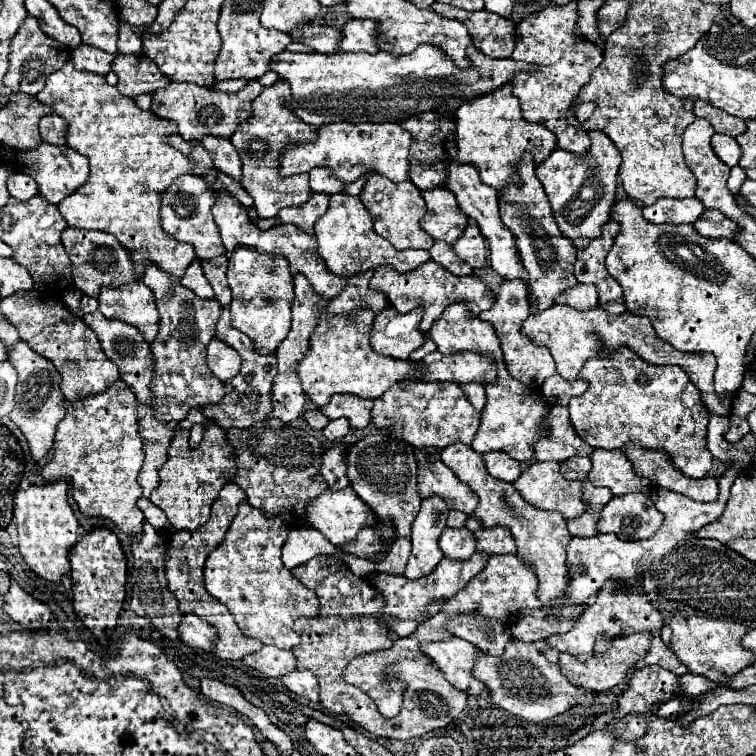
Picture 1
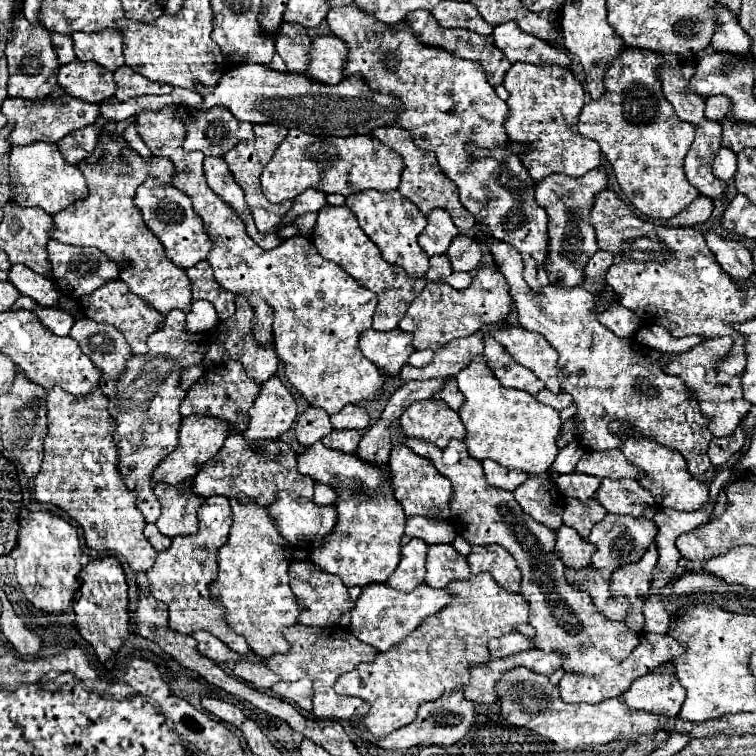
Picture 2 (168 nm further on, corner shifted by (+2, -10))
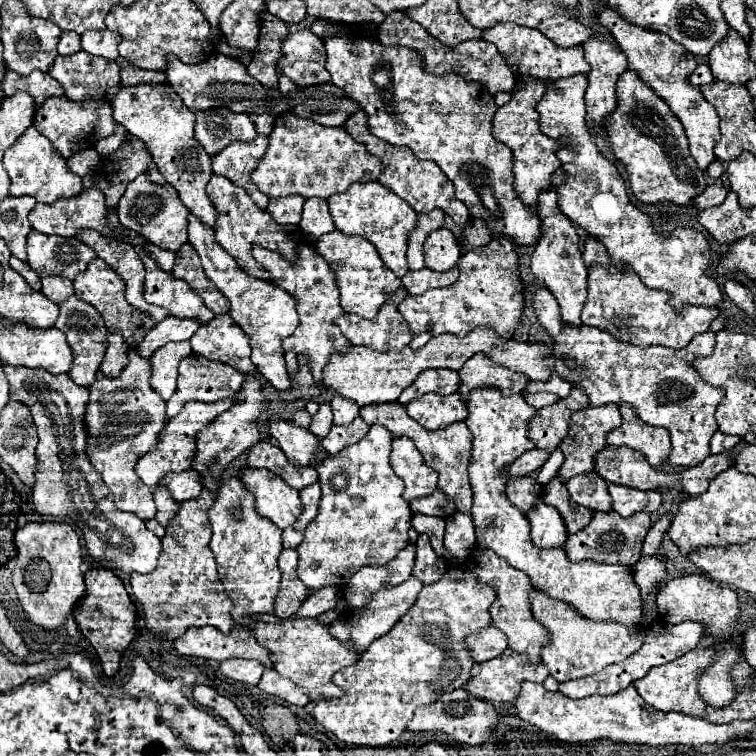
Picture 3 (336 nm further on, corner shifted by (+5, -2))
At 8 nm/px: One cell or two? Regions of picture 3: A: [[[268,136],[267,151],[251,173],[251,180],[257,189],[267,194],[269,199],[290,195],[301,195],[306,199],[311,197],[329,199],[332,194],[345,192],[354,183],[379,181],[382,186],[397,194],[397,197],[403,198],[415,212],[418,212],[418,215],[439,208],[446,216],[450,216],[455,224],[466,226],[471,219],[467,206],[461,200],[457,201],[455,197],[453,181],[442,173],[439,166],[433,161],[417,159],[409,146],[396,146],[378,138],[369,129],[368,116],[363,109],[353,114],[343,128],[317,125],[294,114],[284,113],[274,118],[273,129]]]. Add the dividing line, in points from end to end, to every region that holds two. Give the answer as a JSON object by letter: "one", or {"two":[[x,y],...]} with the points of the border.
{"A":{"two":[[344,127],[354,139],[359,141],[382,163],[379,180]]}}

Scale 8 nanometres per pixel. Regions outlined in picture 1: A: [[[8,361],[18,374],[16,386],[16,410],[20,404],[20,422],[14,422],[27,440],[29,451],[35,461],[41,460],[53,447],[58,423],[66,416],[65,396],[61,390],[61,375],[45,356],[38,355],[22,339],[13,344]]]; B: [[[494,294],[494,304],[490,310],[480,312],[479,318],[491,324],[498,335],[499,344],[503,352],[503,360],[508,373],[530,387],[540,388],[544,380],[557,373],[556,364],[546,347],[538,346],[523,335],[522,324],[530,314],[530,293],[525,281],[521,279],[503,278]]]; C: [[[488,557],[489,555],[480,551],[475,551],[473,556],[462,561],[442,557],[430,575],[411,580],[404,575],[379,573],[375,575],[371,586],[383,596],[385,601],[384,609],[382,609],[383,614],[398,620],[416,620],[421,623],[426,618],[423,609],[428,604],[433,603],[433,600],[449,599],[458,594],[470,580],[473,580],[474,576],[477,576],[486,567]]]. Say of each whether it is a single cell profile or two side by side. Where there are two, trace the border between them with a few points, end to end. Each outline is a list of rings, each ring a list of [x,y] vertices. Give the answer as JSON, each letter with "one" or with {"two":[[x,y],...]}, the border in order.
{"A":"one","B":"one","C":"one"}

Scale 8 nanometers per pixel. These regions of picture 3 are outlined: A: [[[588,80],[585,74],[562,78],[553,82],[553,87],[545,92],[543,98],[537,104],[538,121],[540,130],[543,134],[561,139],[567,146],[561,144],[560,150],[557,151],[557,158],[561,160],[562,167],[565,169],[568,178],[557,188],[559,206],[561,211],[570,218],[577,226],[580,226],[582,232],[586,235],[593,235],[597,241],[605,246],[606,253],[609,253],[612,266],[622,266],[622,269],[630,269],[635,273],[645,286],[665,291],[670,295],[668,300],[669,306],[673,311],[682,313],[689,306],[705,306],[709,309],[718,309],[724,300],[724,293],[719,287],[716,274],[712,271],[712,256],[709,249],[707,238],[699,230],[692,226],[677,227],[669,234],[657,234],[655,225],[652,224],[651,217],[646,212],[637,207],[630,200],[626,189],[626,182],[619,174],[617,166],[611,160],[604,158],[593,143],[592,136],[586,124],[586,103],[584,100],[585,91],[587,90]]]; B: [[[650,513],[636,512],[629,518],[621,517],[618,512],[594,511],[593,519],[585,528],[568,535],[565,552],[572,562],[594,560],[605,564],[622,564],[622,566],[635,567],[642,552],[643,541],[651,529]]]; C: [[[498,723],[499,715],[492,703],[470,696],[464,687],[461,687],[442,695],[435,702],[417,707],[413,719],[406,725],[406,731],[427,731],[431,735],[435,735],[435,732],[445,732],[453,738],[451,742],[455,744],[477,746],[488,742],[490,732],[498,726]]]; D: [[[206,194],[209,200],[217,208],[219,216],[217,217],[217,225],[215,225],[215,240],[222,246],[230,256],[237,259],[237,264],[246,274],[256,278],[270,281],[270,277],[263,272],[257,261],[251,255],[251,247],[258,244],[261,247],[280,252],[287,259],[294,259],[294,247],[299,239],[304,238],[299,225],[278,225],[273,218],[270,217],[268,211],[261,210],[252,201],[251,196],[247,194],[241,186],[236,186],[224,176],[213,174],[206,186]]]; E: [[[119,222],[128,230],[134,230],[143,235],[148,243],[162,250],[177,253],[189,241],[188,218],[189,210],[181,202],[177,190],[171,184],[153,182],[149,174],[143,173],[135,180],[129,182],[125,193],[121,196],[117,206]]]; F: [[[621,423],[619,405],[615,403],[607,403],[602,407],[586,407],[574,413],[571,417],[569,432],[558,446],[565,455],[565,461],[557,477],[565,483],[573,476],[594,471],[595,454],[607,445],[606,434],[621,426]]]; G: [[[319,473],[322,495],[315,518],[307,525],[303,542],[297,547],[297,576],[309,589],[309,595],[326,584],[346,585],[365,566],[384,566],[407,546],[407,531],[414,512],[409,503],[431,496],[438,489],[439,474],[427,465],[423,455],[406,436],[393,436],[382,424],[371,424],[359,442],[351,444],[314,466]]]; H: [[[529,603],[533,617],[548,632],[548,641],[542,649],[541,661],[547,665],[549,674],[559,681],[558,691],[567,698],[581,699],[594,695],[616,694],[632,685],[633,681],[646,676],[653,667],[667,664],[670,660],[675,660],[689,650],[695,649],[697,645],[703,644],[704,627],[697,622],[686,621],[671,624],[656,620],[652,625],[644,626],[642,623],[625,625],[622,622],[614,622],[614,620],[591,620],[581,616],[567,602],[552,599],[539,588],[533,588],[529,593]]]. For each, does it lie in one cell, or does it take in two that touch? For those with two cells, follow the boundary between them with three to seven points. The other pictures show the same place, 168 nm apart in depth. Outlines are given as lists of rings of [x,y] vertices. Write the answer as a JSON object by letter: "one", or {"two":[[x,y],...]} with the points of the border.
{"A":"one","B":"one","C":"one","D":"one","E":"one","F":"one","G":{"two":[[393,436],[389,463],[394,473],[403,482],[404,489],[401,494],[408,503]]},"H":{"two":[[647,626],[644,642],[627,657],[609,663],[594,674],[559,683]]}}

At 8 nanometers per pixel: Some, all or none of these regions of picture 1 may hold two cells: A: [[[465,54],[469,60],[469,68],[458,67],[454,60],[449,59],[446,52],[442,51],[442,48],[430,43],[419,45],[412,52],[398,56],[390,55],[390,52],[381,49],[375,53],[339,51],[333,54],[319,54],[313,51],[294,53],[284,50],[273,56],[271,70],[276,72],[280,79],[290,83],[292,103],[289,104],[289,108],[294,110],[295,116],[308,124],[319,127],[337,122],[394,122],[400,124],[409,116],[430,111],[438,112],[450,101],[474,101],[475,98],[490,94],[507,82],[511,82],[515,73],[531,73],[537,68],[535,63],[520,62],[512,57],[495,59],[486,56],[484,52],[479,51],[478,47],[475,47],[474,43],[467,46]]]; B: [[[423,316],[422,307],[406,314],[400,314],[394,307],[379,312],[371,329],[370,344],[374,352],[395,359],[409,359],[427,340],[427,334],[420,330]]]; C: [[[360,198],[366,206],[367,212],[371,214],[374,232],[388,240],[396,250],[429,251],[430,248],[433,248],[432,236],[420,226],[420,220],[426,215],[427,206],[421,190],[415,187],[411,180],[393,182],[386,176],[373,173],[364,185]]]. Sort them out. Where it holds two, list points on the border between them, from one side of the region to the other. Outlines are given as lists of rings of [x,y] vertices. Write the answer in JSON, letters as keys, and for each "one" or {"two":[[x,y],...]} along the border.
{"A":"one","B":"one","C":"one"}

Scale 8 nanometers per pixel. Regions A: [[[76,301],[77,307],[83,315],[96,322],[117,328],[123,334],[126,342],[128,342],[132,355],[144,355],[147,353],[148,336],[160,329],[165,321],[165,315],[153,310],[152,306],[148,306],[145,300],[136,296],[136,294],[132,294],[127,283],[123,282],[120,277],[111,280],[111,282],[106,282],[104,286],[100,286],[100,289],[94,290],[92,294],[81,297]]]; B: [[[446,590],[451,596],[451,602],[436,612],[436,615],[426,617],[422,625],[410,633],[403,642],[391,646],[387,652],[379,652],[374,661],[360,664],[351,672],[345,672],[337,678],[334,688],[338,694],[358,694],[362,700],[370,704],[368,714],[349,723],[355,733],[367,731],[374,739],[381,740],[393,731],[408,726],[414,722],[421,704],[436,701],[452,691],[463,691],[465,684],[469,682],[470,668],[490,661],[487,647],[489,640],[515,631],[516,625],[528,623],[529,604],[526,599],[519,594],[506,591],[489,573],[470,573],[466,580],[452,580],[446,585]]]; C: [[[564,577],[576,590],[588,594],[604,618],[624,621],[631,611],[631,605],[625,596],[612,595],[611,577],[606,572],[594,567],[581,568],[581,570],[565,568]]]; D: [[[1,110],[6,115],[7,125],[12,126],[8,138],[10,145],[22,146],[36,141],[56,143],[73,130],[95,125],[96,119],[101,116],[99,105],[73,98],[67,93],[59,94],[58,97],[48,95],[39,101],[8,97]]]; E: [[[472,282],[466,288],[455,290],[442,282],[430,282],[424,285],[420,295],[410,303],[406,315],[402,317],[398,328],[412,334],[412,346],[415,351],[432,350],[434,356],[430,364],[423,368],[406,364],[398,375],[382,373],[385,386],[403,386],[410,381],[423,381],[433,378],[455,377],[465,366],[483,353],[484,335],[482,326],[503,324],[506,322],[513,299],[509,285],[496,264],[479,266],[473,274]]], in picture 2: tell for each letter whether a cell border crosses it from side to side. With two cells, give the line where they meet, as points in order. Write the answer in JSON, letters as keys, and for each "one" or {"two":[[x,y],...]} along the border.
{"A":"one","B":"one","C":"one","D":"one","E":{"two":[[481,329],[477,329],[465,337],[453,338],[434,351]]}}

